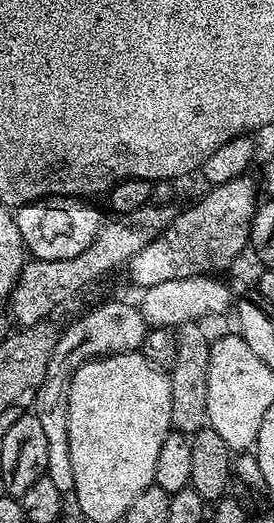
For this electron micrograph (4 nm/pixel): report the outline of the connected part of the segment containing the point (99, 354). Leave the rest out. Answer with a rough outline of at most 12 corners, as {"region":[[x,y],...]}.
{"region":[[105,302],[62,334],[31,407],[47,436],[48,478],[75,484],[69,382],[106,354],[140,351],[145,317]]}

